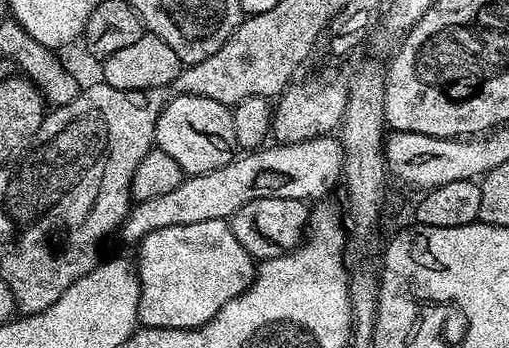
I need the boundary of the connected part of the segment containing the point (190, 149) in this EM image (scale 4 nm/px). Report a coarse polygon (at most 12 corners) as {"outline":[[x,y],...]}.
{"outline":[[174,95],[155,144],[185,176],[219,170],[238,151],[233,113]]}

